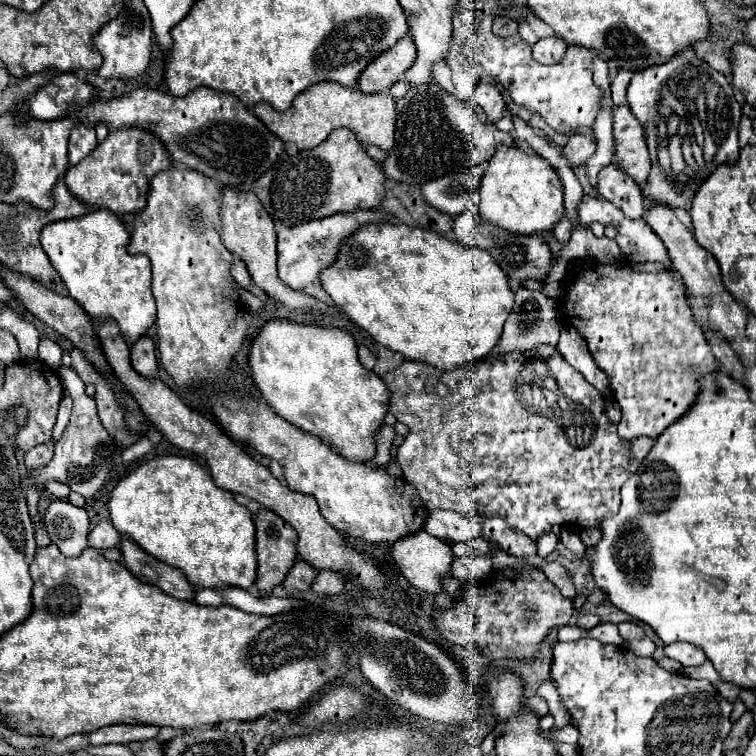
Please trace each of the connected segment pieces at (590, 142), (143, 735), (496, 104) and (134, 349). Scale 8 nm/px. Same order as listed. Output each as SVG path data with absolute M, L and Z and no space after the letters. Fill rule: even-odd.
M573 134L573 136L569 138L569 142L567 142L567 146L563 146L563 152L561 152L561 154L563 154L563 158L567 158L569 162L581 166L581 164L585 164L585 160L587 160L589 156L593 156L595 148L597 148L597 142L595 142L593 136Z
M113 724L107 728L99 728L89 734L89 742L93 746L99 744L129 744L133 740L149 740L159 734L157 726L149 724Z
M479 82L475 86L475 102L483 108L491 124L503 116L505 100L493 82Z
M143 336L137 344L131 346L131 366L137 374L145 378L155 378L159 372L157 356L155 356L155 344L149 336Z

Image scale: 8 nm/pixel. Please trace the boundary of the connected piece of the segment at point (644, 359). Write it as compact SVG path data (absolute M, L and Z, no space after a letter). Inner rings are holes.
M629 262L573 266L569 272L573 274L573 284L569 284L561 304L563 310L569 308L569 324L587 342L595 364L607 374L611 382L615 400L619 402L623 412L623 418L619 422L619 438L625 442L631 442L639 436L649 436L653 440L659 438L665 428L683 418L695 404L701 388L699 378L721 368L711 354L703 332L691 320L691 310L687 308L683 294L683 282L677 274L667 270L637 272Z

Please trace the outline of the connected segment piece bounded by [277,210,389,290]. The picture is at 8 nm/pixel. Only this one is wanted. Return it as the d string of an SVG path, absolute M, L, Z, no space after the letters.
M357 210L351 214L333 214L321 220L309 220L305 224L293 226L293 228L283 228L279 230L279 240L277 240L277 252L279 252L279 278L293 290L303 290L305 286L313 284L323 268L329 268L335 264L339 248L343 242L355 234L363 224L369 222L383 222L389 220L389 216L383 210Z

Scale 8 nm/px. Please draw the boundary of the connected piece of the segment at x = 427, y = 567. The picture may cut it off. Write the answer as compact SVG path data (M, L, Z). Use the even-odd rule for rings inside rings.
M419 530L411 536L405 536L397 542L391 544L391 556L397 562L399 570L403 576L419 590L429 592L429 594L439 594L443 592L443 578L451 576L451 562L453 562L453 552L451 546L445 540L439 540L425 530Z

